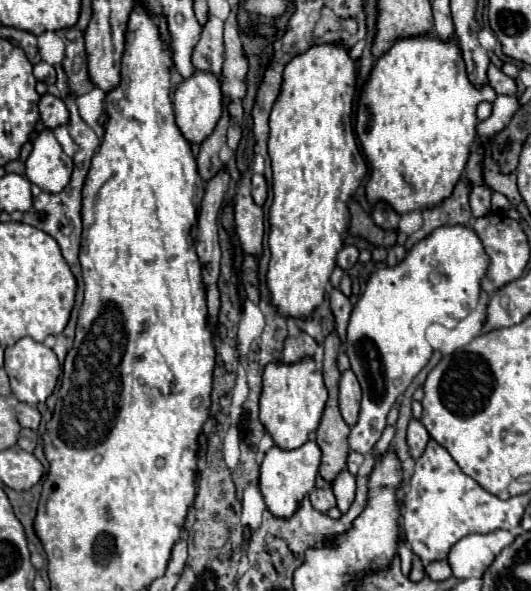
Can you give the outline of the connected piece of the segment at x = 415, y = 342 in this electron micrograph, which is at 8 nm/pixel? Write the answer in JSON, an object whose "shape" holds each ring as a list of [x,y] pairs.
{"shape":[[[440,226],[432,230],[426,238],[416,242],[402,262],[396,266],[386,266],[376,270],[362,294],[362,298],[356,302],[348,330],[346,330],[346,344],[344,350],[350,358],[350,368],[356,374],[360,386],[362,386],[362,408],[360,418],[356,426],[350,430],[350,450],[360,454],[370,454],[378,438],[382,436],[382,430],[386,426],[386,416],[392,408],[392,404],[404,394],[404,390],[410,386],[414,376],[428,364],[428,360],[434,354],[434,348],[426,340],[426,328],[430,324],[442,324],[444,328],[456,328],[456,324],[468,314],[464,304],[474,308],[480,298],[480,282],[486,276],[490,258],[476,236],[476,232],[470,226]]]}

